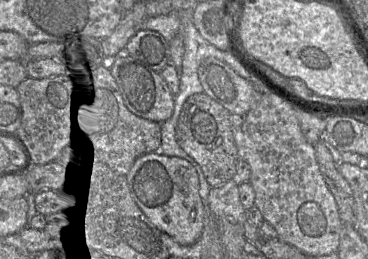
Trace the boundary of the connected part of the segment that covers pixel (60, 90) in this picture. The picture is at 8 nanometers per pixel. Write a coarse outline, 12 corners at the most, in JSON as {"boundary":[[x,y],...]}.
{"boundary":[[70,72],[17,87],[17,134],[33,164],[56,161],[79,126]]}

